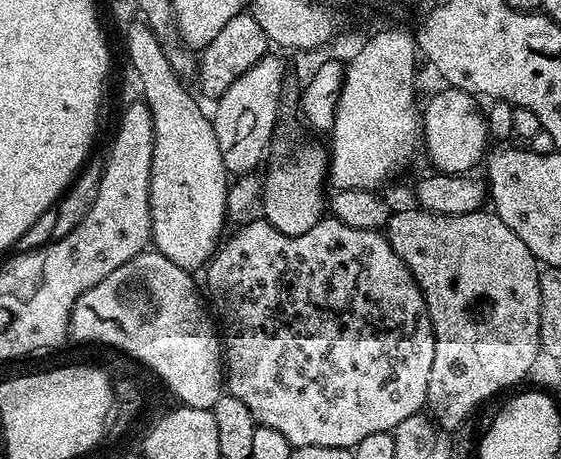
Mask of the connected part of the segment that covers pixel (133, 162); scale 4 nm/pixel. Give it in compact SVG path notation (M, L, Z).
M144 101L131 103L124 107L125 115L117 126L117 135L113 138L113 147L109 150L109 159L105 162L105 171L97 182L97 195L89 206L89 211L77 222L77 227L70 234L62 236L58 242L49 242L45 246L43 256L35 250L16 253L17 274L33 274L33 292L39 286L41 296L39 300L39 324L37 330L31 332L27 344L23 346L23 360L40 352L53 350L61 346L65 338L70 337L69 317L73 311L75 300L87 292L87 288L95 288L99 280L111 276L115 268L127 264L137 254L142 253L151 242L151 204L149 203L149 189L151 188L151 160L153 159L153 117Z

